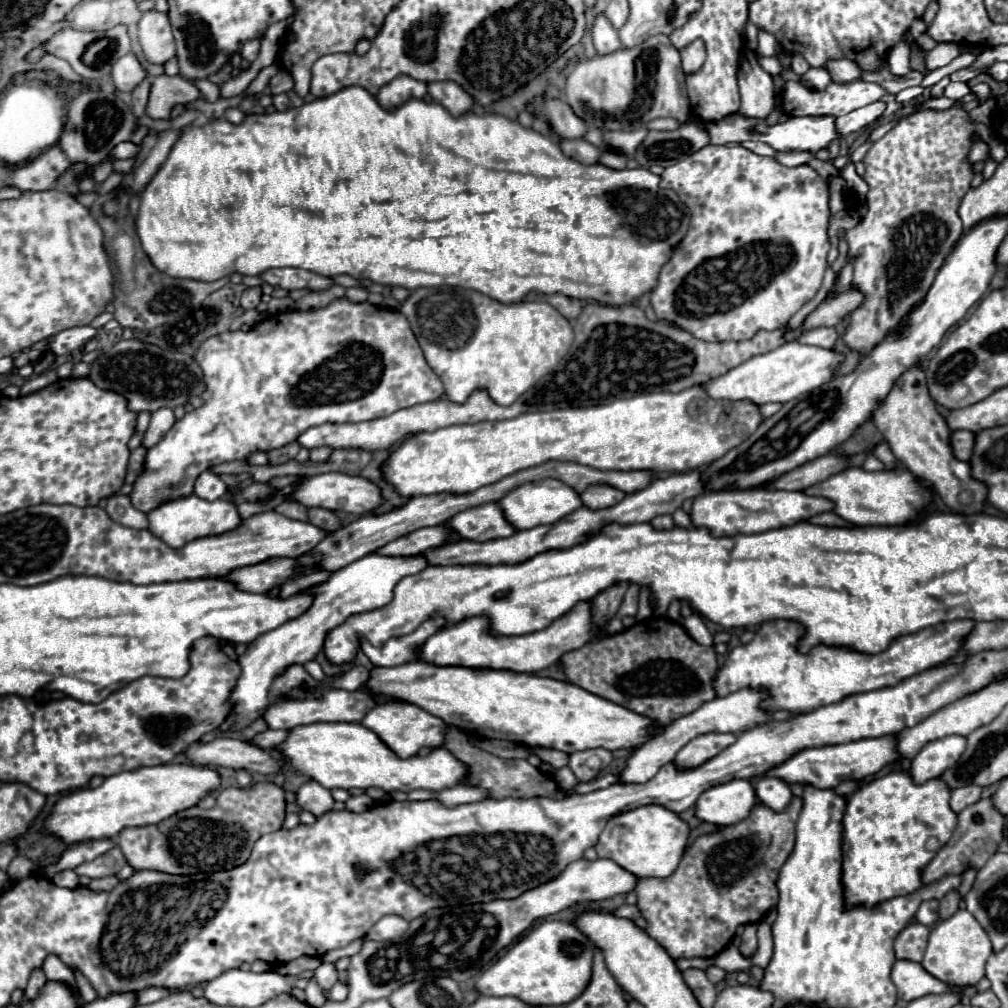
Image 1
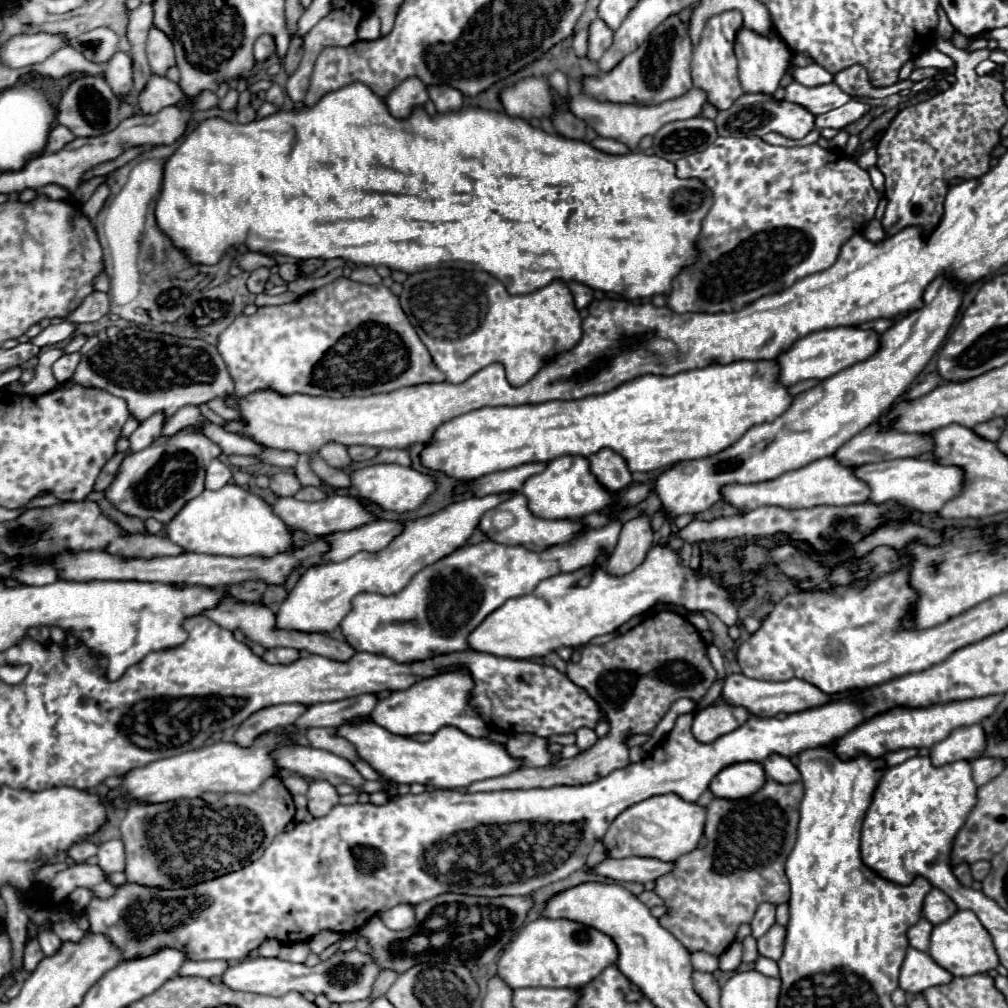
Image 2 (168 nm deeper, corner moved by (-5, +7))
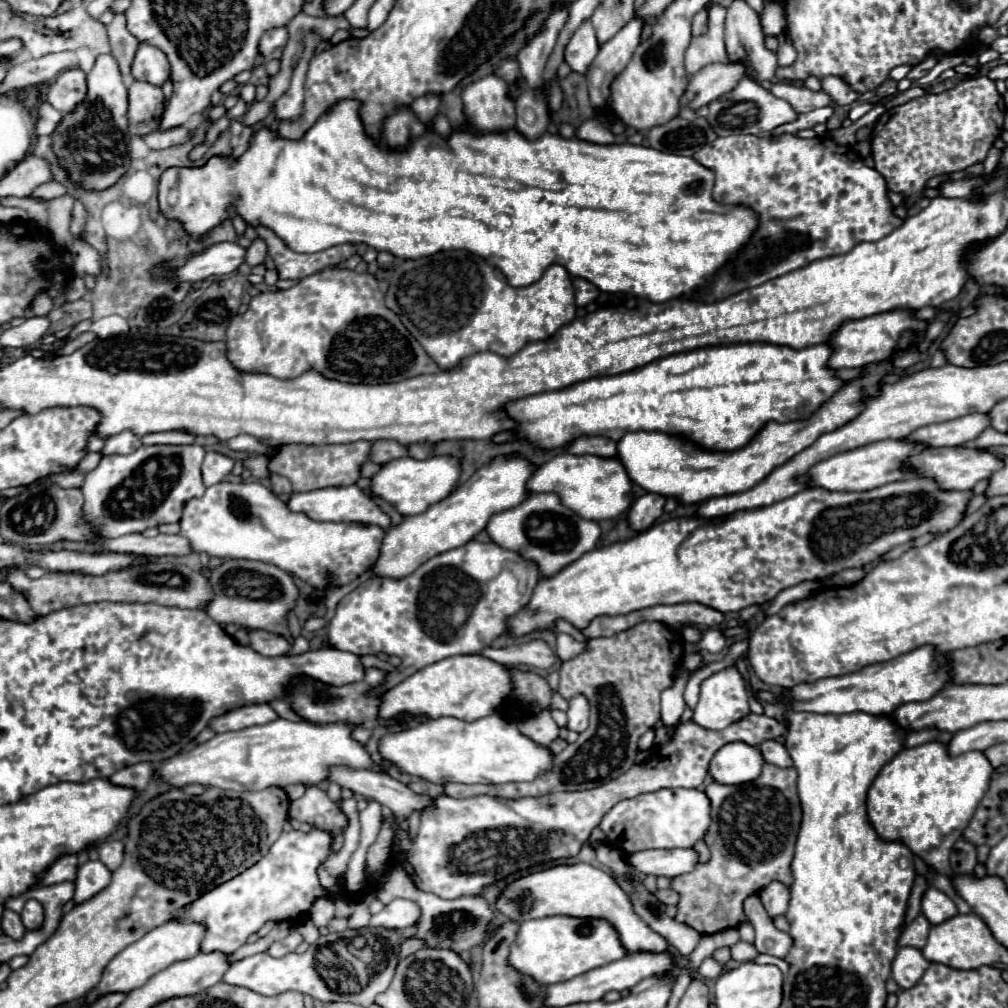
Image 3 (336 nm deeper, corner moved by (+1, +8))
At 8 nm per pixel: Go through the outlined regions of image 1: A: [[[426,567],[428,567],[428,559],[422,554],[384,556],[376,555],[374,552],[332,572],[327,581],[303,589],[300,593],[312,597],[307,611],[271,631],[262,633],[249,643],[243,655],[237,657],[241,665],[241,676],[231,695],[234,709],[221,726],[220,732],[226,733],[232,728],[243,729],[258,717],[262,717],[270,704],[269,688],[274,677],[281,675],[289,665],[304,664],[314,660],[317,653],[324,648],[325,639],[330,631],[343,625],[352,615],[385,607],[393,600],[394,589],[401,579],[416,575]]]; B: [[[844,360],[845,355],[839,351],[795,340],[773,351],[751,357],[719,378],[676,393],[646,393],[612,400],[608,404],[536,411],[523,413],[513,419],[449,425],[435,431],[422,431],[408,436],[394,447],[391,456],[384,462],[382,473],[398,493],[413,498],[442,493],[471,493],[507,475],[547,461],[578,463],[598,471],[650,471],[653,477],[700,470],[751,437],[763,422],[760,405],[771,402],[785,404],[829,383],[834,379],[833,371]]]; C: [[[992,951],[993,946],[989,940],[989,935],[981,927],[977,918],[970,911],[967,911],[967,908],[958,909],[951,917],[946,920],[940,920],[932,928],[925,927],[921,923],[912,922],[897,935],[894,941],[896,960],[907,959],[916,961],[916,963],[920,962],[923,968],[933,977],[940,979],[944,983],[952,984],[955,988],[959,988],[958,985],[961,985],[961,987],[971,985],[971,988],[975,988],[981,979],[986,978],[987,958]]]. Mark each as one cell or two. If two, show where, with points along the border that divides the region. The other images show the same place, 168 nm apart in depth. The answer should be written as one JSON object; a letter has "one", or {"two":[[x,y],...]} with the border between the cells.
{"A":"one","B":{"two":[[702,384],[704,390],[715,399],[747,399],[759,405]]},"C":{"two":[[930,928],[926,945],[920,962]]}}

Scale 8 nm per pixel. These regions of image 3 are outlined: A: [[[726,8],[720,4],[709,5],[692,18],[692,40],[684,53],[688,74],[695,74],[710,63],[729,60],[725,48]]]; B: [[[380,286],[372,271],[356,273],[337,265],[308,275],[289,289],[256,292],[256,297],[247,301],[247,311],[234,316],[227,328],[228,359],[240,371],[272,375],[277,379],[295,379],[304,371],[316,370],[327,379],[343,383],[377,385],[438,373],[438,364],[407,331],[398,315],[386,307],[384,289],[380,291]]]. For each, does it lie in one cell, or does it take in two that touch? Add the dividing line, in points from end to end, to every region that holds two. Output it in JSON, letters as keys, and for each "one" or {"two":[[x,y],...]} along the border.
{"A":{"two":[[707,8],[706,30],[702,34],[693,36]]},"B":"one"}

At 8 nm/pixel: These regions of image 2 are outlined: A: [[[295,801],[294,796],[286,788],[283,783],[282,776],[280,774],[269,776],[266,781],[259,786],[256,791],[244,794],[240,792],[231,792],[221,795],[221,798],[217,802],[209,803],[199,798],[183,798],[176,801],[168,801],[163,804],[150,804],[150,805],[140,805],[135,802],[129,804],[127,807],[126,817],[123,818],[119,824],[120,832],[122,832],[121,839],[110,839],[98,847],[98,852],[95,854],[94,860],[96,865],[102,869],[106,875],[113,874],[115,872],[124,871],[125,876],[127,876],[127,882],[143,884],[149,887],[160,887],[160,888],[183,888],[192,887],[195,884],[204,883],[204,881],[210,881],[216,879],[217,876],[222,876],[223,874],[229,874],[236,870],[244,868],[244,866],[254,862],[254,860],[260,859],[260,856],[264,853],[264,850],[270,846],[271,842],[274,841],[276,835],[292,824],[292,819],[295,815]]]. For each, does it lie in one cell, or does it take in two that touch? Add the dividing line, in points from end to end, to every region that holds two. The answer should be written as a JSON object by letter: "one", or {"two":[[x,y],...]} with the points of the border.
{"A":{"two":[[122,840],[125,853],[124,870]]}}

